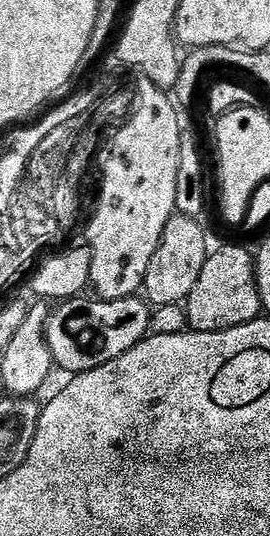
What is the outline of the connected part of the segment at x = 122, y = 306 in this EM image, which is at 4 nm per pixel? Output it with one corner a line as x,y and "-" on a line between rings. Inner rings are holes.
141,295
115,300
86,299
61,301
55,307
58,309
49,313
44,329
55,365
69,374
96,370
96,366
120,358
120,354
132,350
132,346
151,335
152,308

